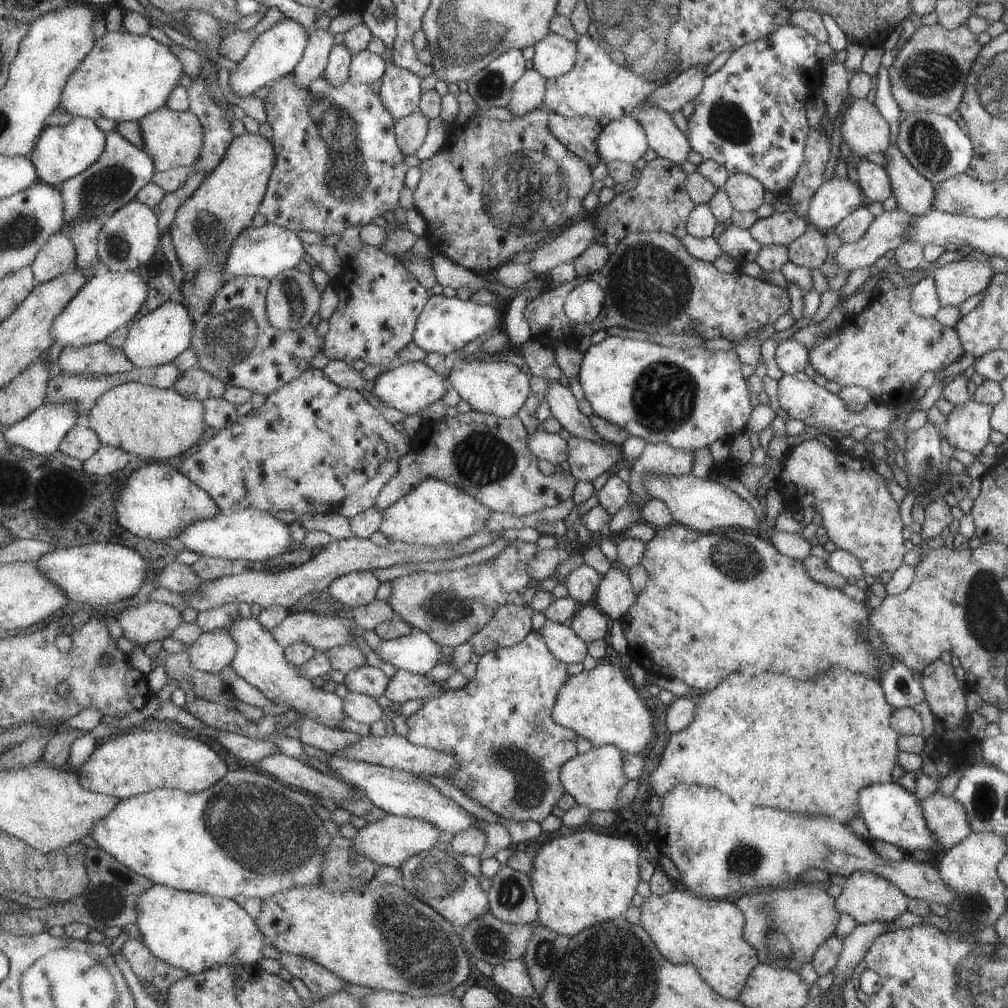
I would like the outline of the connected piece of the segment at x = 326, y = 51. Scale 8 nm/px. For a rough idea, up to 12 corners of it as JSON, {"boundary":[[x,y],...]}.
{"boundary":[[311,31],[306,54],[294,71],[299,86],[325,75],[335,38]]}

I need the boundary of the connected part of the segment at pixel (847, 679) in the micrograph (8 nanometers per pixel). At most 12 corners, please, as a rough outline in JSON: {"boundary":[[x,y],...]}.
{"boundary":[[729,674],[648,778],[845,824],[899,751],[881,683]]}

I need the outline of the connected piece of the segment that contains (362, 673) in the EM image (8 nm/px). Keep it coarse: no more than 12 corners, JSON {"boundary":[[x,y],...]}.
{"boundary":[[372,665],[345,675],[350,691],[381,698],[391,679]]}

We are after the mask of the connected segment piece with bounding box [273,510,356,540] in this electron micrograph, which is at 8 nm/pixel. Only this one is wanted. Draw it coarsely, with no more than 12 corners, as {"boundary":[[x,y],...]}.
{"boundary":[[273,513],[281,522],[298,522],[308,532],[327,532],[338,540],[356,537],[351,519],[335,514]]}

